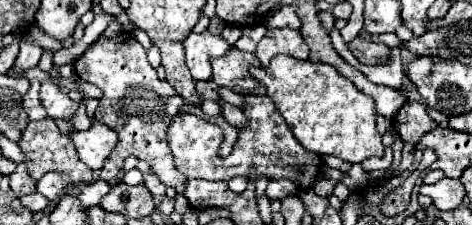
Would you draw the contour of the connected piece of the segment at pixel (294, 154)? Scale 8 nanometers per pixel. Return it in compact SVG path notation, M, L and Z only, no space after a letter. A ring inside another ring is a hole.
M244 94L242 98L244 98L242 112L248 118L248 124L238 130L238 140L234 144L234 150L226 157L230 160L230 164L238 166L238 172L212 172L206 176L202 174L198 176L206 180L230 180L234 176L250 178L250 172L254 170L256 178L268 178L268 180L284 178L294 182L300 190L310 188L320 172L320 164L322 164L320 156L314 152L306 152L306 148L302 148L298 140L294 140L294 134L290 132L290 128L286 126L286 122L282 120L280 112L276 110L274 102L268 96Z

